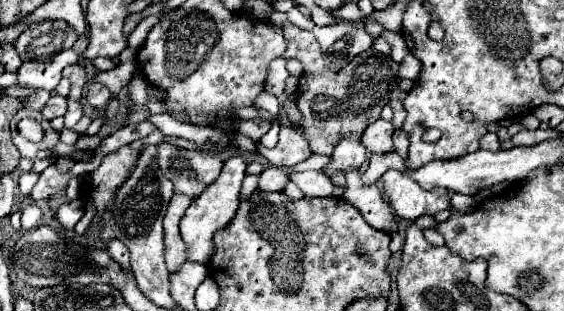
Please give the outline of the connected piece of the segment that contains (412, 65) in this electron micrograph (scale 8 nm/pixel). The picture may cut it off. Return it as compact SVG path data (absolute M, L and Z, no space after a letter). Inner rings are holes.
M407 54L407 56L403 58L403 62L401 62L399 76L401 76L401 78L407 78L407 80L413 82L413 80L417 80L419 72L421 72L421 62L419 62L413 54Z

